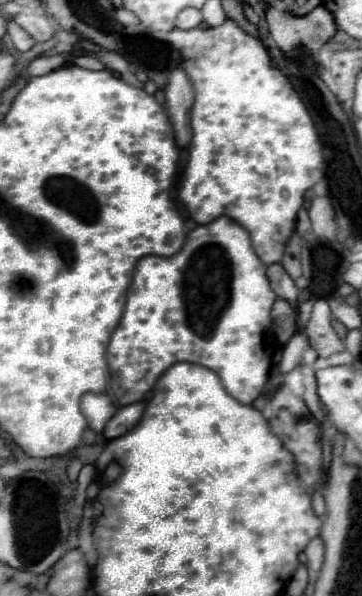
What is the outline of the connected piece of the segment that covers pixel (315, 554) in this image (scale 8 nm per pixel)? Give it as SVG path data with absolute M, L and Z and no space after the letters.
M315 537L309 541L309 545L305 547L305 555L307 555L307 567L309 571L317 573L321 569L323 563L323 553L325 553L325 543L321 537Z

